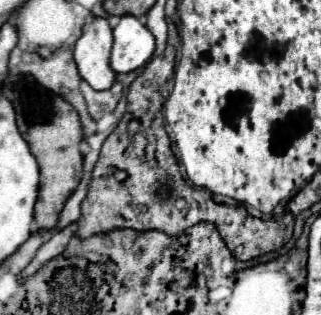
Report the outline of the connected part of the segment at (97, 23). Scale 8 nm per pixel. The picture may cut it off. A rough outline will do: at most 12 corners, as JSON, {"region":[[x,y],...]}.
{"region":[[93,16],[75,42],[83,80],[95,90],[115,82],[107,18]]}

